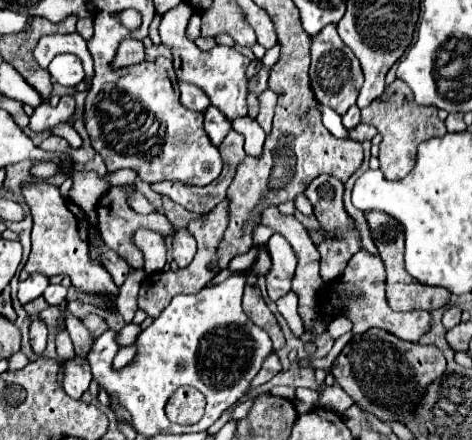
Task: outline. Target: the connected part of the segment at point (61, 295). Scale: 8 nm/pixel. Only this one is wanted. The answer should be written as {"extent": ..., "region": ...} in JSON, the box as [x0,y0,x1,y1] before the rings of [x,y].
{"extent":[43,285,67,305],"region":[[[49,285],[45,289],[43,297],[45,297],[45,301],[49,305],[61,305],[65,301],[65,297],[67,297],[67,287],[63,287],[63,285]]]}

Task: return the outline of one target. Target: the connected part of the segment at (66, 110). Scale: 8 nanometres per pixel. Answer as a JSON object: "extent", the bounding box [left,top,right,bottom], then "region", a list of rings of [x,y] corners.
{"extent":[31,95,75,131],"region":[[[71,95],[61,97],[57,107],[51,107],[49,103],[41,103],[35,113],[31,115],[31,129],[33,131],[49,131],[59,123],[65,123],[71,119],[75,111],[75,99]]]}

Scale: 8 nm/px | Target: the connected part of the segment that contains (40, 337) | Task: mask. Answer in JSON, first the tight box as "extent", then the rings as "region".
{"extent":[31,321,47,355],"region":[[[33,321],[31,323],[31,349],[35,355],[41,355],[47,345],[47,325],[43,321]]]}

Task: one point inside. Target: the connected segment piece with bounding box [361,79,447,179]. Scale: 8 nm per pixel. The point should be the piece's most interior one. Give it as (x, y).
(403, 124)

